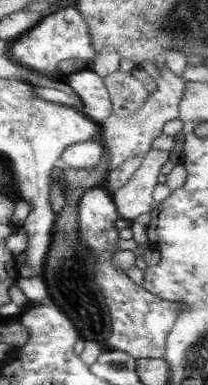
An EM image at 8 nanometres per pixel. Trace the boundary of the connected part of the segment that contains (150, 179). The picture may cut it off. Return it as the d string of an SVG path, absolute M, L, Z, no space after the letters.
M152 149L144 156L142 167L132 179L112 194L120 217L128 221L151 213L158 206L153 193L160 179L160 169L170 159L170 152Z

